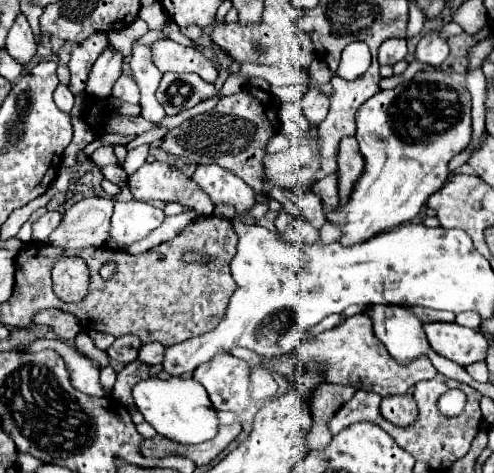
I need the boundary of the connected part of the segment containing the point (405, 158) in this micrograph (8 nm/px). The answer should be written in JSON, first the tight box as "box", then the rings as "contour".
{"box":[327,69,471,245],"contour":[[[439,69],[417,71],[409,81],[399,83],[395,89],[375,93],[357,113],[355,137],[365,159],[365,169],[355,183],[349,201],[327,213],[327,221],[341,227],[341,245],[357,245],[377,233],[411,221],[425,201],[443,187],[449,177],[449,161],[471,143],[471,135],[471,97],[459,83],[451,83],[449,77],[443,77]]]}

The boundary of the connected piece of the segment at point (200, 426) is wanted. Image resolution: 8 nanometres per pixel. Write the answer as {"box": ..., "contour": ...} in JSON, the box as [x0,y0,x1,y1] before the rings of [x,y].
{"box":[133,377,219,445],"contour":[[[169,377],[165,381],[145,379],[133,387],[133,399],[137,409],[143,413],[145,421],[169,441],[175,441],[181,445],[197,445],[217,435],[217,429],[219,429],[217,411],[213,409],[205,387],[199,385],[193,377],[191,379]]]}

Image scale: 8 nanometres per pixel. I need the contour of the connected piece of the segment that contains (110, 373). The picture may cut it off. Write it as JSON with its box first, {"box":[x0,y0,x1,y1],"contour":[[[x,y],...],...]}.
{"box":[101,367,115,395],"contour":[[[105,367],[105,369],[101,369],[101,385],[103,385],[103,389],[105,389],[105,393],[107,395],[111,395],[111,389],[113,389],[113,385],[115,385],[115,371],[113,371],[113,367]]]}

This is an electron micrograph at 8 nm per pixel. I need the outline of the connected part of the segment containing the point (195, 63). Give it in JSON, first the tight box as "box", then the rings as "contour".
{"box":[153,39,217,83],"contour":[[[171,39],[157,41],[153,47],[153,59],[161,73],[197,73],[203,81],[215,83],[217,69],[195,47],[183,47]]]}

